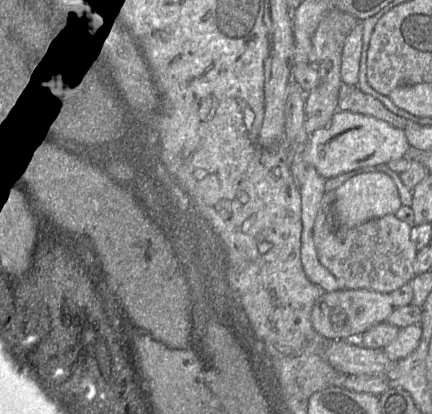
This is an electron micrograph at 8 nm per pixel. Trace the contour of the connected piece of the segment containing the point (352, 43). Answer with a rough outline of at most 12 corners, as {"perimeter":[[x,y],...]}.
{"perimeter":[[359,22],[341,54],[341,81],[356,86],[362,49]]}

